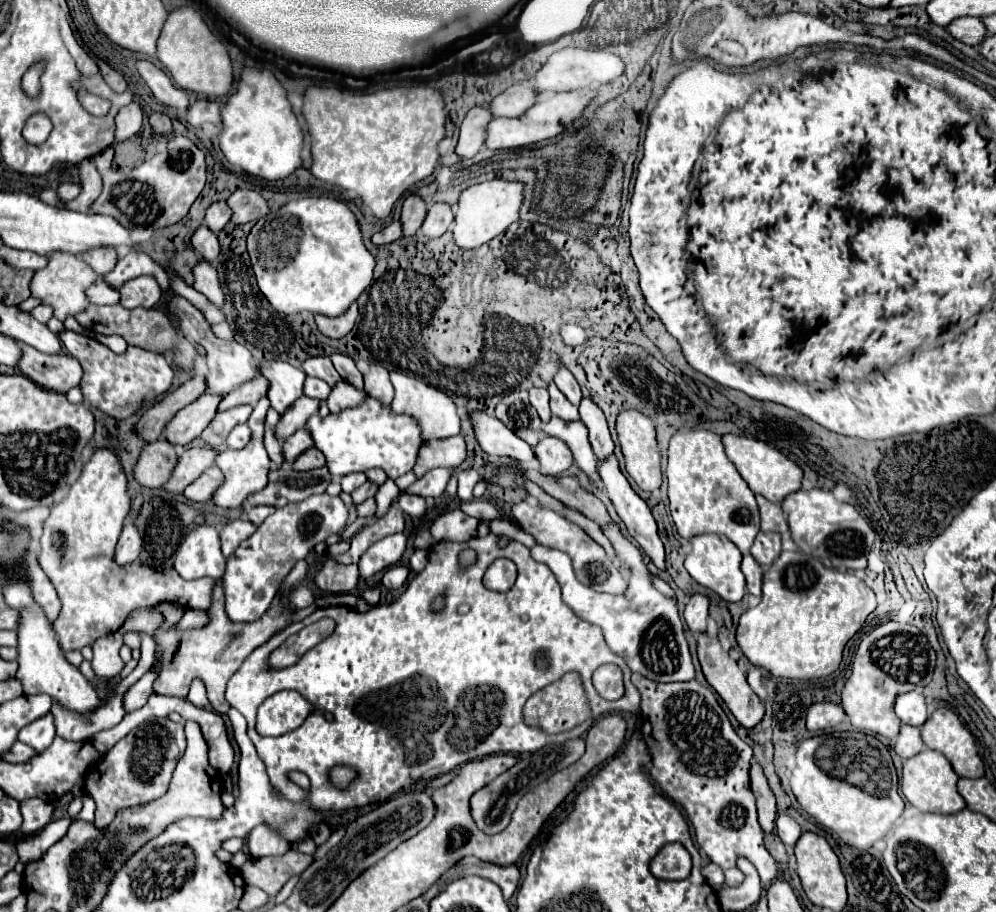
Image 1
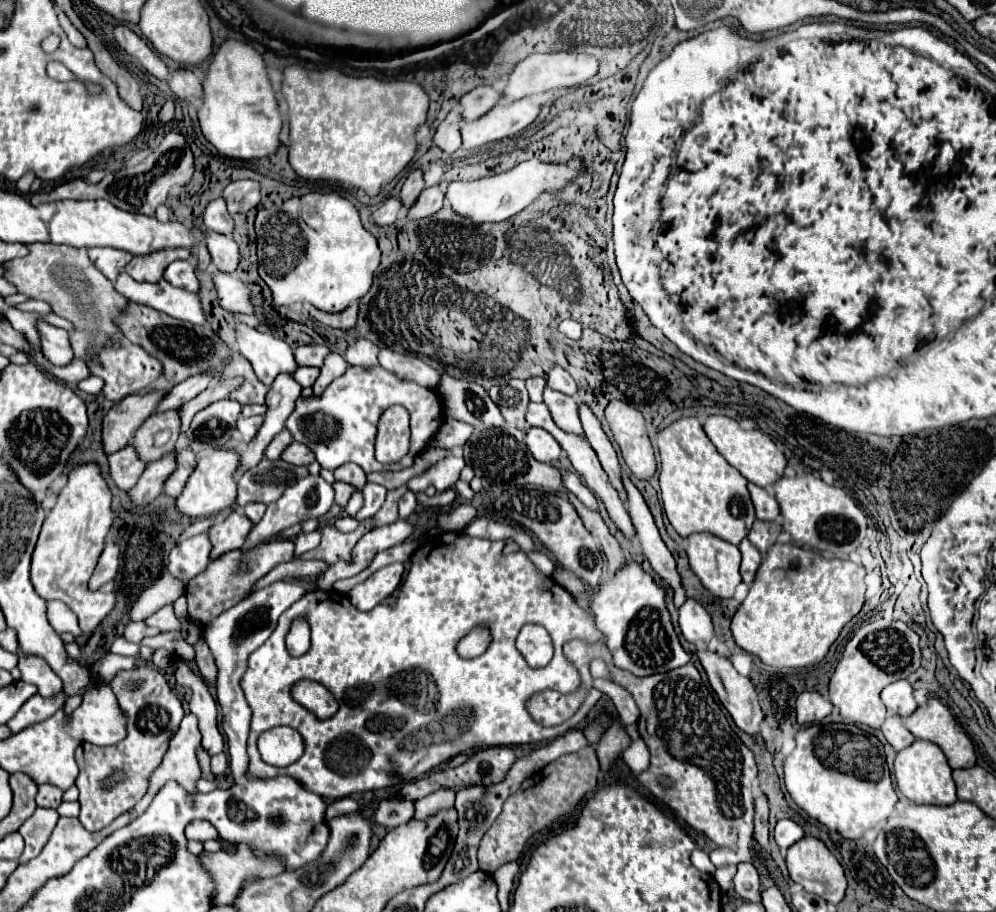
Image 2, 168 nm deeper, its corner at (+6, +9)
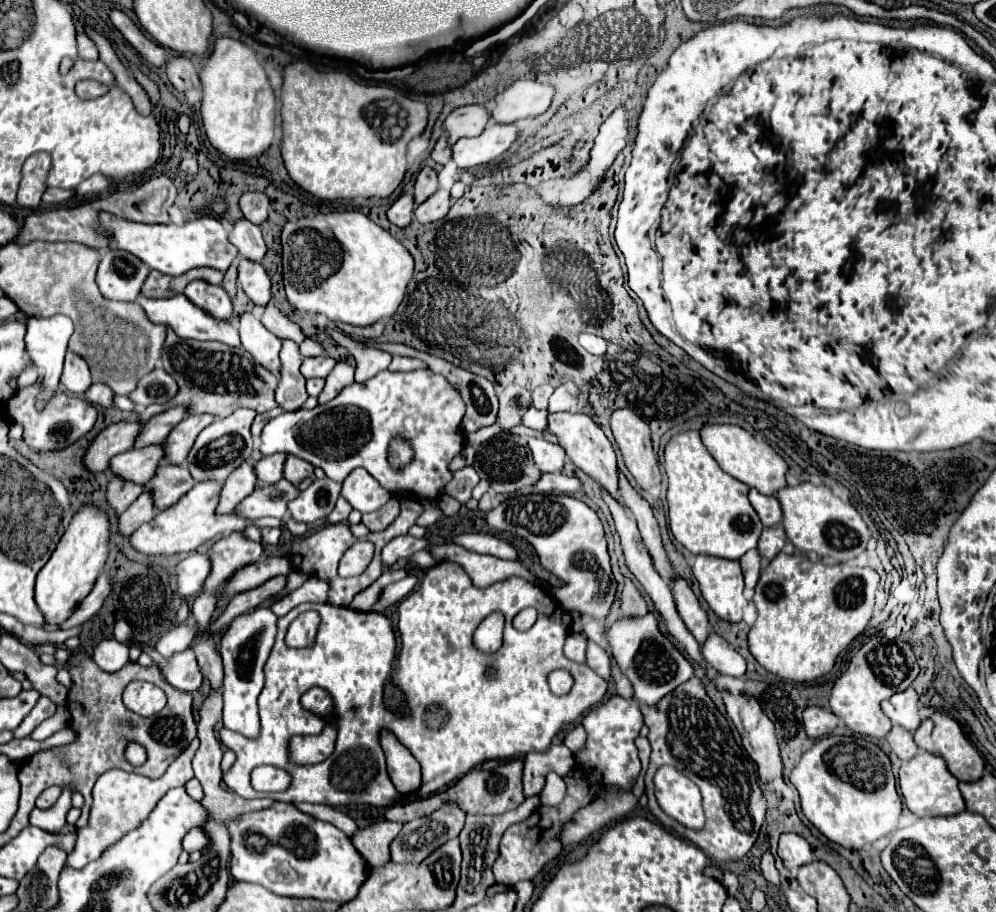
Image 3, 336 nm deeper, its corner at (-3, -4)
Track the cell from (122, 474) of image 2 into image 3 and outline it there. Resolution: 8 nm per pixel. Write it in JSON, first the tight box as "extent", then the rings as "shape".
{"extent":[107,477,145,515],"shape":[[[111,477],[109,487],[107,487],[107,501],[117,511],[117,515],[121,515],[141,495],[143,489],[145,485],[137,485],[133,481]]]}

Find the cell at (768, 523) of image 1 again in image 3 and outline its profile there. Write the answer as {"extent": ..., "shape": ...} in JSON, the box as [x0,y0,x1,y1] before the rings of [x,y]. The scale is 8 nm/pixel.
{"extent":[749,489,783,527],"shape":[[[751,489],[749,501],[751,501],[753,509],[757,511],[757,515],[761,517],[761,523],[765,527],[773,527],[773,525],[779,525],[783,521],[781,505],[775,497],[767,497],[767,495],[761,495],[757,489]]]}

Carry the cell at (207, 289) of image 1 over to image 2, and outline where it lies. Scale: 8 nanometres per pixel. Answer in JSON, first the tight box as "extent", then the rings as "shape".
{"extent":[214,272,254,314],"shape":[[[214,272],[214,286],[218,290],[218,304],[222,308],[238,314],[254,314],[254,296],[240,278]]]}

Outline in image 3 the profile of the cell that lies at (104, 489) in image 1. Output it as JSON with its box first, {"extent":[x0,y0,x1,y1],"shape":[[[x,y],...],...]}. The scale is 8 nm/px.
{"extent":[35,505,109,625],"shape":[[[81,505],[57,543],[49,563],[39,571],[35,585],[35,601],[47,623],[61,625],[67,621],[79,603],[91,593],[105,561],[109,557],[109,517],[95,505]]]}

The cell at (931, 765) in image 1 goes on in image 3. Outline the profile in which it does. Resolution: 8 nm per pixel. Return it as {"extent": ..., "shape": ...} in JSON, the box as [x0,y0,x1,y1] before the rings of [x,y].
{"extent":[899,751,965,817],"shape":[[[921,751],[911,761],[903,763],[899,769],[899,787],[909,811],[917,817],[947,817],[965,811],[961,791],[957,789],[957,779],[949,773],[945,761],[933,753]]]}

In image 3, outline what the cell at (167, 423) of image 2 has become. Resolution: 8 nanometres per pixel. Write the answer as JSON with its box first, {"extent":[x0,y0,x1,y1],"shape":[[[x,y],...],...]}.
{"extent":[111,445,165,485],"shape":[[[147,445],[141,449],[129,449],[111,459],[111,469],[115,475],[145,485],[151,481],[159,469],[161,459],[165,457],[165,445]]]}

